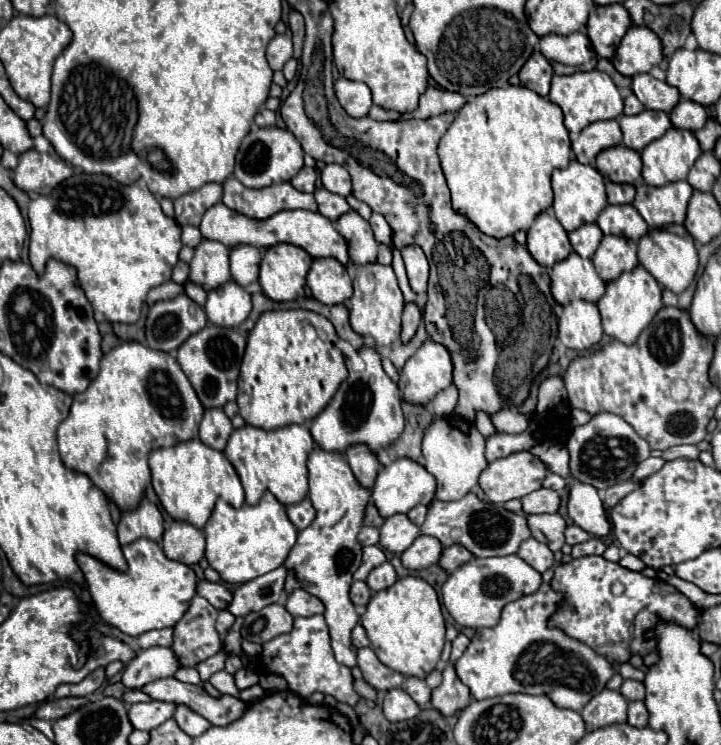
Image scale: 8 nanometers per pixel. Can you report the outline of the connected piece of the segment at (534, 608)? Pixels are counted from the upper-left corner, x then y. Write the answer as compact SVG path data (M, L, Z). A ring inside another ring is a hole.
M543 582L535 594L521 596L507 604L497 626L475 632L471 644L455 662L455 672L471 690L473 700L515 692L543 694L559 708L579 712L607 686L617 672L617 664L611 664L611 660L599 656L593 648L587 648L587 644L567 636L561 628L549 628L549 618L559 612L561 602L563 594Z

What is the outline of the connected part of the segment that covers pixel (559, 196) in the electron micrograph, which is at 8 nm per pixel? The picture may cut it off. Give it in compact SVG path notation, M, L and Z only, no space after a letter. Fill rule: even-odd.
M573 160L567 168L555 170L553 176L551 176L551 186L553 186L553 194L555 194L553 212L567 232L571 232L571 230L575 230L583 224L595 222L599 212L607 206L603 176L595 168L583 166L577 160Z

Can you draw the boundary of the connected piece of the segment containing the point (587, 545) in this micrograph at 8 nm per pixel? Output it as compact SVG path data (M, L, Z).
M589 538L587 542L575 544L571 556L573 558L583 558L583 556L601 556L605 552L605 544L599 538Z

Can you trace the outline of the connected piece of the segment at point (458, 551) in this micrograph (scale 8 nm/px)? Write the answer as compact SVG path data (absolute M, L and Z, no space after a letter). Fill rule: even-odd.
M453 544L453 546L449 546L449 548L443 550L441 560L439 560L439 566L443 570L447 570L447 572L455 572L461 564L469 562L471 558L473 558L473 554L467 552L467 548L463 548L461 544Z

